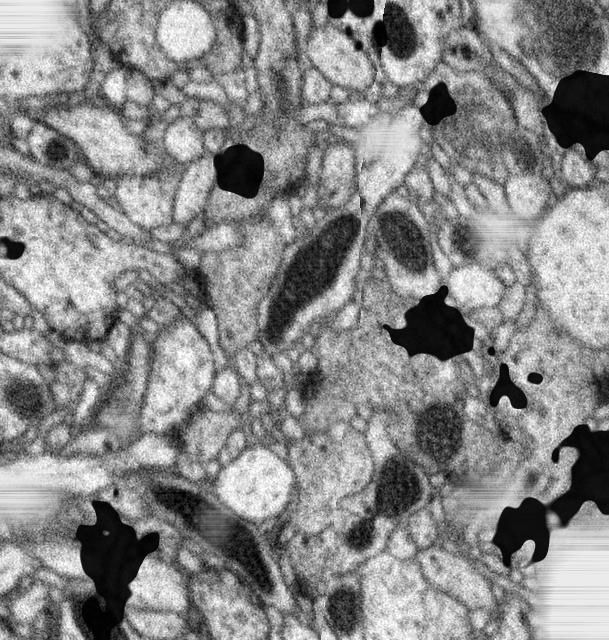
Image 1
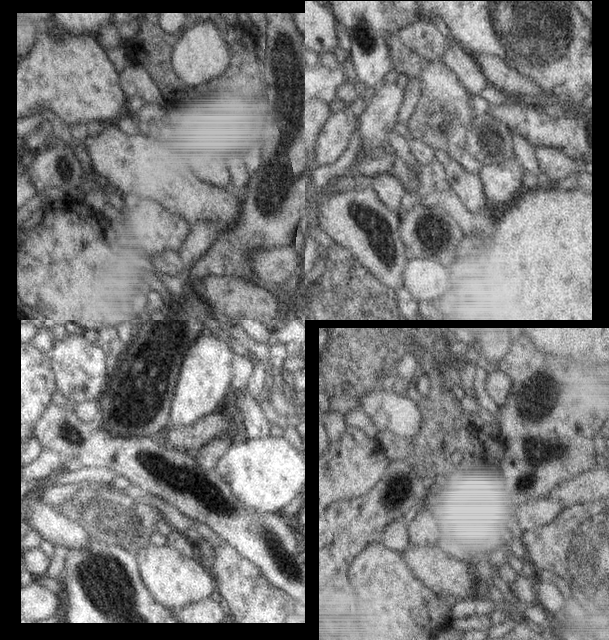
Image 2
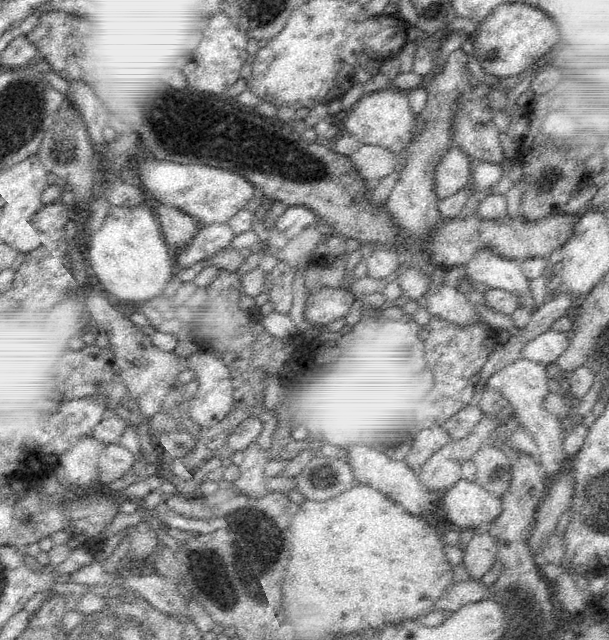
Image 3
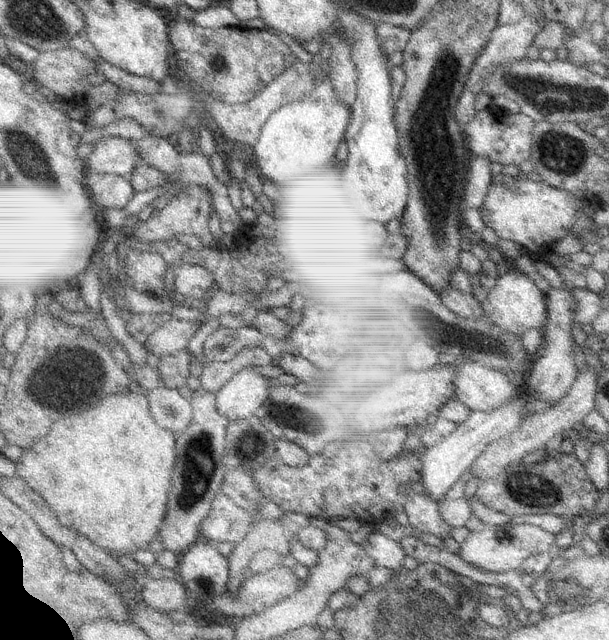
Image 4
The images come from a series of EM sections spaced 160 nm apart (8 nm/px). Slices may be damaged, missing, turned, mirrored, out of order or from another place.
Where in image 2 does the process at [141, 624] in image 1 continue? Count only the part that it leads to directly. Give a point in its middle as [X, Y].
[205, 614]

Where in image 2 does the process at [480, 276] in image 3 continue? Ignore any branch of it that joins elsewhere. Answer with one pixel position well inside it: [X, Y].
[317, 82]

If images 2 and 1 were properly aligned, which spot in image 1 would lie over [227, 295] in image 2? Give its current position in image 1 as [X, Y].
[205, 276]

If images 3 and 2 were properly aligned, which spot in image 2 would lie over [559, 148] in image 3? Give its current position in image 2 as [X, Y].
[208, 66]

